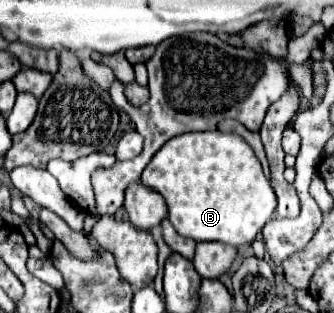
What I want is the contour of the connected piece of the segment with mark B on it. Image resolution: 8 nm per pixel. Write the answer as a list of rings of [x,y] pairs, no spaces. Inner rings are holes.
[[[219,130],[181,134],[163,144],[163,148],[147,164],[141,180],[165,198],[169,220],[177,232],[193,238],[195,242],[223,242],[235,248],[251,244],[275,212],[275,192],[261,170],[261,162],[255,158],[249,144],[237,134],[223,134]]]

